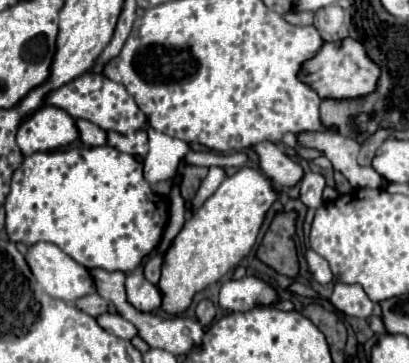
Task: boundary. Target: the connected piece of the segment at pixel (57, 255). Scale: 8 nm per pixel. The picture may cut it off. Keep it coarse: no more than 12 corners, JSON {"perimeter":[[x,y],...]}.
{"perimeter":[[50,242],[26,262],[52,298],[94,292],[88,270]]}

